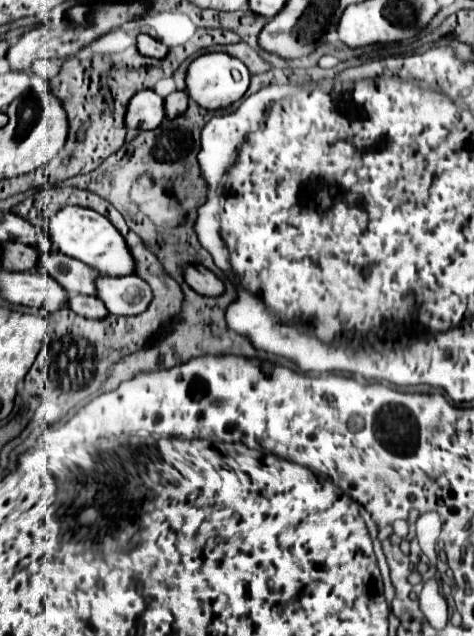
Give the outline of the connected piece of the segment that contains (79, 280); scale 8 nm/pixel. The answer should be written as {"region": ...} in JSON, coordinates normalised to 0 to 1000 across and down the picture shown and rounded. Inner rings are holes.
{"region":[[[82,393],[74,428],[112,434],[146,462],[200,462],[200,453],[192,450],[192,437],[200,437],[200,428],[184,415],[137,399],[91,399]]]}

